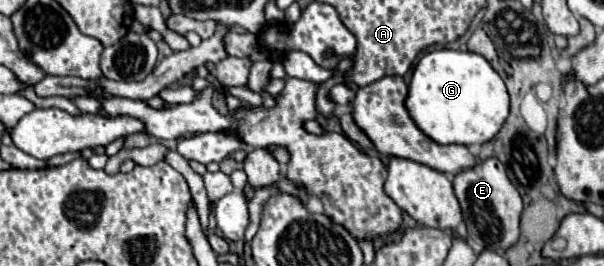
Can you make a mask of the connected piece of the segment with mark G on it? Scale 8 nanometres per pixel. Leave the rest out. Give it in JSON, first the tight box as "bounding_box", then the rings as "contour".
{"bounding_box":[405,50,509,144],"contour":[[[433,50],[425,54],[411,76],[405,108],[417,128],[437,144],[483,144],[489,142],[509,116],[509,94],[491,64],[461,50]]]}

